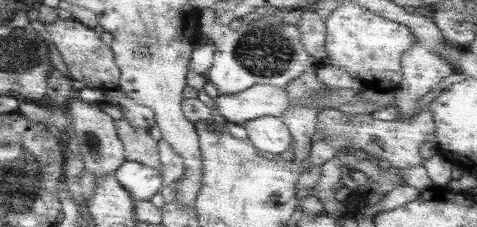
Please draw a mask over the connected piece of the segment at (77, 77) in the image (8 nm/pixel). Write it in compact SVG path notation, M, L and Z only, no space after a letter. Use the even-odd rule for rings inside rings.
M74 17L67 19L59 18L45 27L49 32L52 43L59 50L59 54L61 54L69 74L72 76L70 79L75 91L85 87L99 88L104 92L117 88L120 70L114 63L114 54L111 47L103 43L100 35L93 29L77 21Z

